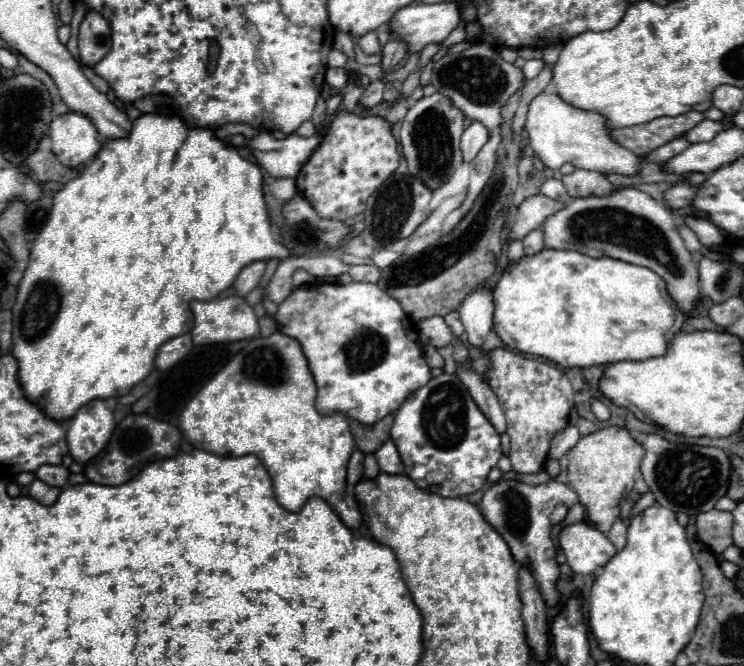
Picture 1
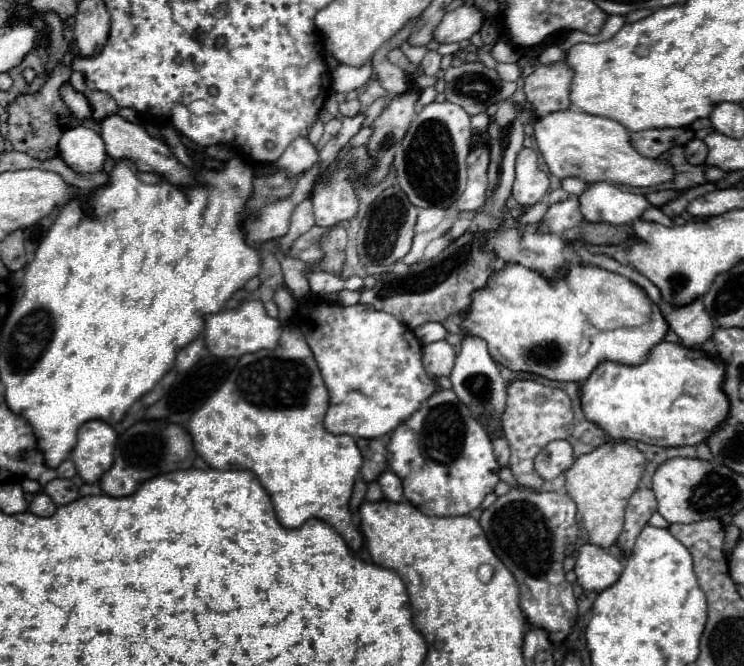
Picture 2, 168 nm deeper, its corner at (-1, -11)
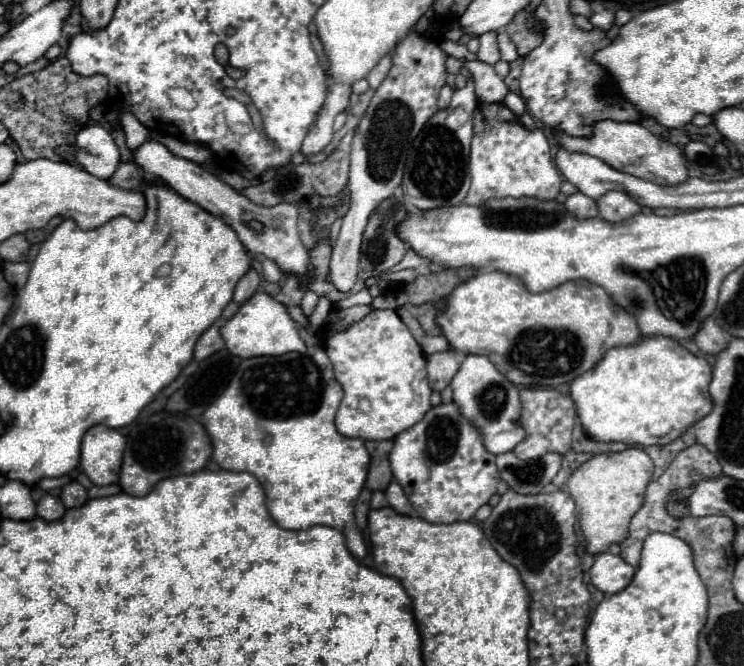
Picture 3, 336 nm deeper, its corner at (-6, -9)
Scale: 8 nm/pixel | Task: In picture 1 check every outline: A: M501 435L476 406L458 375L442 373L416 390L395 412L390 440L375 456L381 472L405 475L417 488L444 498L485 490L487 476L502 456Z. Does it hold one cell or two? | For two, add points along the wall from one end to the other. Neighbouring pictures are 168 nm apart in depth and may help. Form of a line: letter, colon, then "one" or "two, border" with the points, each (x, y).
A: two, border (391, 439), (401, 460), (403, 474)

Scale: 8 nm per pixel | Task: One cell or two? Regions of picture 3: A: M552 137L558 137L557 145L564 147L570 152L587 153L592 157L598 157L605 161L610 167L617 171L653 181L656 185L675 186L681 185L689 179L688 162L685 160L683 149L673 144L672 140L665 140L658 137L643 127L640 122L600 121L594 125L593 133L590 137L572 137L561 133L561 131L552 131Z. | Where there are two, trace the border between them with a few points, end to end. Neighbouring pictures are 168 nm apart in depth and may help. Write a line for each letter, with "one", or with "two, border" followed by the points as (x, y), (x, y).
A: one

